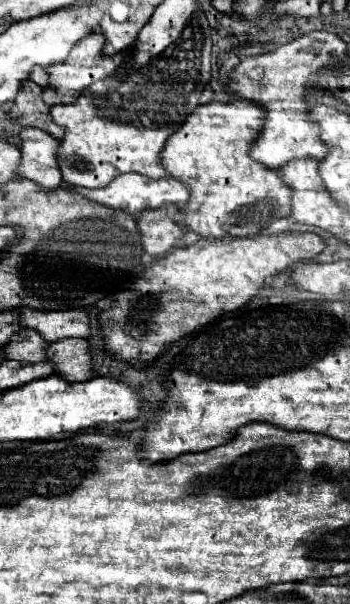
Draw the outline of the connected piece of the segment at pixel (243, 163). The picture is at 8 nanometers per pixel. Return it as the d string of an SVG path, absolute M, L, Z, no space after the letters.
M211 101L207 105L199 105L185 123L167 139L163 151L161 151L161 165L169 173L169 177L179 179L189 191L189 201L179 207L175 215L175 223L185 227L187 231L199 233L201 237L215 237L223 239L227 235L231 237L251 237L259 235L259 231L269 225L275 219L287 217L287 211L291 211L291 191L283 187L275 175L275 169L259 167L251 157L247 157L247 151L251 143L255 141L255 135L259 133L259 127L263 125L265 111L261 107L255 107L247 101Z

